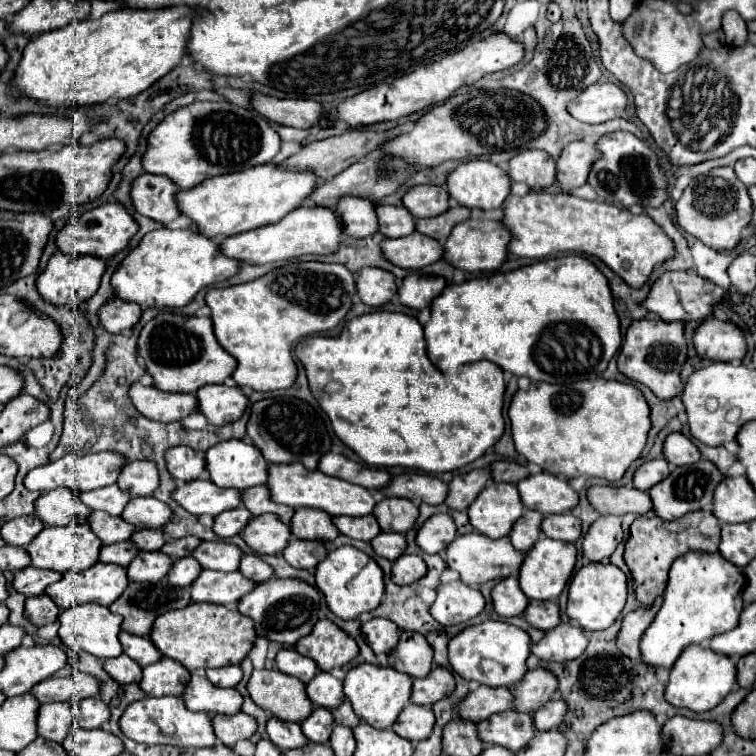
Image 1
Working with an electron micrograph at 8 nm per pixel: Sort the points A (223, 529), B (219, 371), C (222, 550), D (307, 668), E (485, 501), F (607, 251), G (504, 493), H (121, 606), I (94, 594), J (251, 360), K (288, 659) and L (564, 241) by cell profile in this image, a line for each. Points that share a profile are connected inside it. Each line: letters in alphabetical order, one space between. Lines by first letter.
A
B
C
D K
E G
F L
H
I
J

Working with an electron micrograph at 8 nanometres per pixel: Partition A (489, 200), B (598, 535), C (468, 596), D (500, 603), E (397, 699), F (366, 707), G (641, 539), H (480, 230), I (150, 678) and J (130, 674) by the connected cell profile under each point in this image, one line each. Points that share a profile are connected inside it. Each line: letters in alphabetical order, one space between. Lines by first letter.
A
B
C
D
E F
G
H
I
J

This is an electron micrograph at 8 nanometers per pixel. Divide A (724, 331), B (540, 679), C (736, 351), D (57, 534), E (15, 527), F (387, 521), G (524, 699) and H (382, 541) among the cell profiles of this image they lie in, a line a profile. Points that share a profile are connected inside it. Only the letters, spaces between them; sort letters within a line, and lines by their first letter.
A C
B G
D
E
F
H

